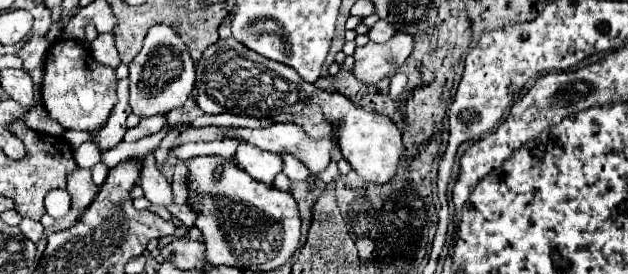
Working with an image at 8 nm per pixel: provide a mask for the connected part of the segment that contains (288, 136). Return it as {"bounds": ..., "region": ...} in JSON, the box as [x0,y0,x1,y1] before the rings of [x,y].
{"bounds":[226,124,338,174],"region":[[[272,124],[268,128],[258,128],[258,130],[234,128],[228,130],[226,136],[234,140],[250,142],[260,150],[268,150],[276,154],[280,152],[294,154],[306,164],[306,168],[312,174],[326,170],[326,166],[332,160],[332,152],[338,148],[336,138],[312,140],[302,132],[302,128],[298,128],[298,124]]]}

